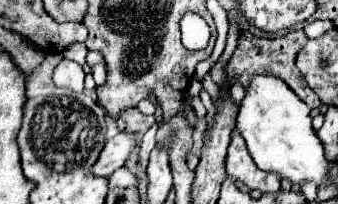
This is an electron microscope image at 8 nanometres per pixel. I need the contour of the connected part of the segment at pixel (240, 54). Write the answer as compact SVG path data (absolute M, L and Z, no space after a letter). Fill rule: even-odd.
M294 30L294 32L288 32L286 36L278 36L278 38L258 38L258 36L252 36L250 32L244 32L244 34L240 34L238 48L236 48L234 56L230 58L230 62L226 66L226 72L228 72L232 82L238 80L244 88L246 88L248 80L258 76L258 74L276 76L276 78L284 80L310 108L318 108L320 106L320 98L312 92L312 88L302 78L298 66L294 64L294 60L298 58L298 52L304 48L306 40L308 40L308 36L306 36L304 30Z

